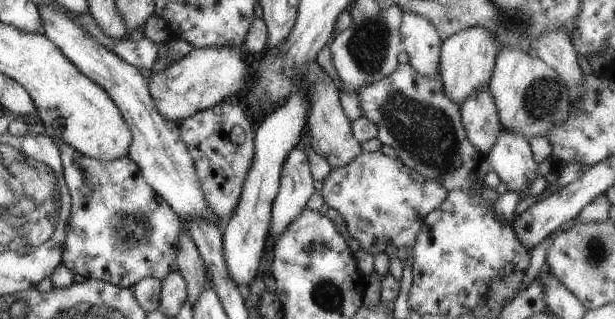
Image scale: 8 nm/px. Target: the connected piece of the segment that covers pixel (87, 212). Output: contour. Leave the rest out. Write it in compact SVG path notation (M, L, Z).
M55 140L55 144L58 146L63 167L62 182L71 199L61 264L72 275L81 275L86 280L100 280L119 288L131 288L138 280L148 276L162 280L170 272L177 271L177 235L184 223L145 184L138 166L126 156L112 161L100 161L79 154L64 142Z

